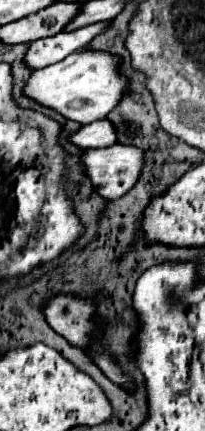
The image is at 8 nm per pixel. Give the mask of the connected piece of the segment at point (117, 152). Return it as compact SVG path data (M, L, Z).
M106 146L84 150L84 174L102 198L114 200L124 196L138 180L142 170L142 152L134 146Z

